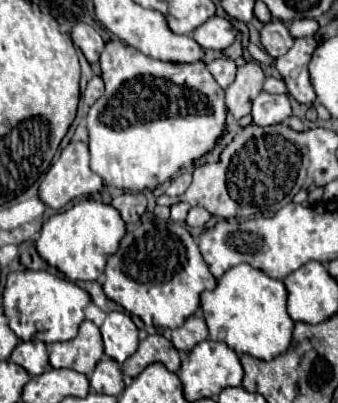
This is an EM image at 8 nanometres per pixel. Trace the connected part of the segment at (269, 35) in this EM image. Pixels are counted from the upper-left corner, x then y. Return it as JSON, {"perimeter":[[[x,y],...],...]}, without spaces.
{"perimeter":[[[269,21],[261,29],[261,45],[271,57],[281,57],[293,47],[294,39],[281,21]]]}

